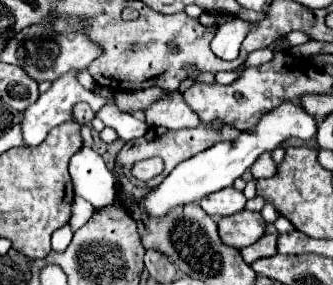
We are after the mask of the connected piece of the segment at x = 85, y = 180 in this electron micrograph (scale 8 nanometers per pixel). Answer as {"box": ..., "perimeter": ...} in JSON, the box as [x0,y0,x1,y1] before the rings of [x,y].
{"box":[69,146,117,208],"perimeter":[[[83,146],[69,162],[69,174],[75,194],[93,204],[93,208],[109,206],[117,194],[117,178],[105,166],[101,154]]]}

